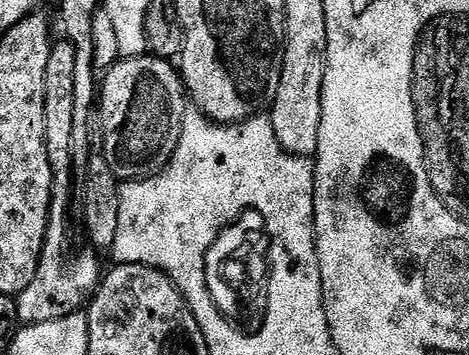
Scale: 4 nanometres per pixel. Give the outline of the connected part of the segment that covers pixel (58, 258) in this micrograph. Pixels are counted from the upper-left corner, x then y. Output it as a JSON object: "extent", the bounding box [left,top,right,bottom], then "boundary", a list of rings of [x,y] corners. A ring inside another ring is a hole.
{"extent":[16,37,103,324],"boundary":[[[61,37],[53,43],[51,57],[47,57],[47,81],[45,82],[45,140],[47,141],[47,153],[53,170],[53,200],[49,206],[49,224],[45,234],[45,245],[41,250],[41,260],[35,269],[35,277],[31,277],[31,285],[23,289],[16,296],[19,305],[19,317],[22,324],[42,323],[43,321],[55,321],[59,317],[76,315],[92,300],[96,290],[101,285],[103,267],[98,252],[86,249],[81,259],[73,256],[73,227],[69,224],[69,178],[75,175],[73,169],[73,154],[71,153],[71,129],[73,128],[73,114],[75,113],[75,49],[68,39]]]}

